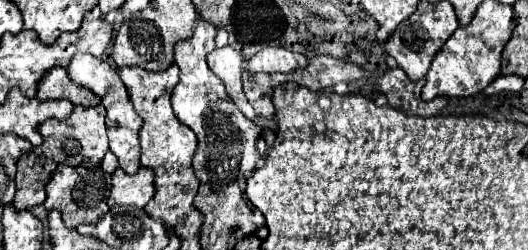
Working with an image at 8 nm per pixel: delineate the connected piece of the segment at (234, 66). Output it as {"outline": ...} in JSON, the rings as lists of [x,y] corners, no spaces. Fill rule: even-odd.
{"outline":[[[224,46],[224,48],[216,48],[208,54],[208,66],[210,70],[220,76],[226,84],[226,92],[228,96],[234,100],[234,104],[238,106],[238,110],[248,118],[248,120],[256,120],[256,112],[254,108],[248,104],[244,90],[242,90],[242,72],[244,72],[244,58],[238,50]]]}

